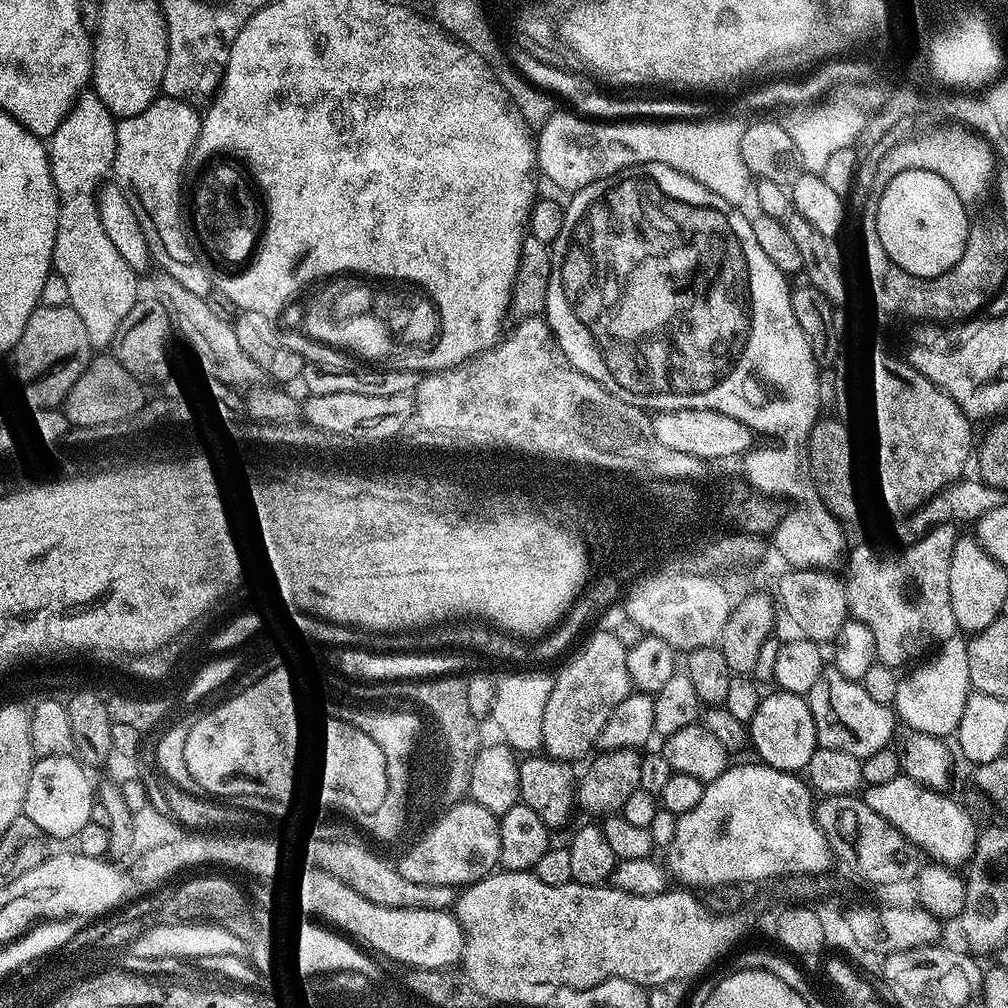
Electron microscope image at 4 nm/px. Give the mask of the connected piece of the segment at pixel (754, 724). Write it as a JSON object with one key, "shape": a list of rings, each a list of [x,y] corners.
{"shape":[[[772,690],[772,693],[761,695],[760,705],[750,722],[750,744],[756,747],[756,752],[763,763],[783,772],[799,773],[807,769],[810,754],[817,748],[816,727],[810,714],[807,699],[798,694]]]}

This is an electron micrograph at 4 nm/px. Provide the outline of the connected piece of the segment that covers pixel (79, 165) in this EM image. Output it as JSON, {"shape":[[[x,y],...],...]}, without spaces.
{"shape":[[[85,90],[72,104],[66,118],[62,118],[58,130],[54,130],[46,144],[54,186],[60,199],[52,267],[55,272],[62,274],[63,280],[66,281],[66,287],[70,290],[68,304],[78,314],[78,318],[82,318],[83,324],[86,325],[86,334],[90,334],[90,342],[96,350],[104,350],[111,345],[112,339],[118,334],[118,326],[122,326],[122,318],[126,318],[126,314],[134,310],[138,299],[138,273],[126,266],[122,254],[118,254],[118,249],[111,244],[106,230],[102,230],[102,218],[99,214],[100,189],[109,179],[116,153],[116,125],[117,121],[112,112],[106,110],[96,91]]]}

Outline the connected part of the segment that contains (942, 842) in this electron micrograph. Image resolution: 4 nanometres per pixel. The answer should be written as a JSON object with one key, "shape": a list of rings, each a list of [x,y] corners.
{"shape":[[[903,774],[878,786],[869,784],[862,792],[866,806],[870,806],[874,814],[882,814],[882,818],[886,818],[886,822],[897,828],[925,857],[949,866],[960,866],[972,859],[978,825],[958,801],[944,795],[948,794],[925,787]]]}

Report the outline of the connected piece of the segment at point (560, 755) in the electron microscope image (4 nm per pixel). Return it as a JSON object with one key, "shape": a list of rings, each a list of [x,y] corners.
{"shape":[[[615,631],[596,632],[577,652],[576,650],[577,648],[564,660],[569,659],[561,666],[560,673],[555,673],[552,693],[546,702],[546,714],[542,720],[542,748],[553,760],[577,762],[576,760],[582,759],[592,747],[595,749],[602,734],[602,726],[606,726],[608,719],[616,712],[618,702],[622,702],[622,698],[634,691],[630,670],[626,668],[628,650],[622,646],[622,642],[618,642]]]}

